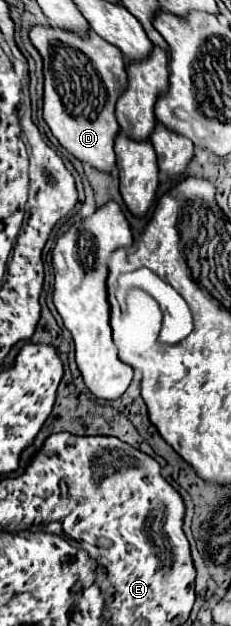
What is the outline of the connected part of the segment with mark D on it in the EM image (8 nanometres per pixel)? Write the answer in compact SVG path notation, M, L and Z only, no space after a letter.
M34 26L32 44L44 58L44 120L58 142L80 162L110 174L116 166L114 142L120 134L116 122L116 100L128 86L126 64L118 48L90 32L88 38Z

